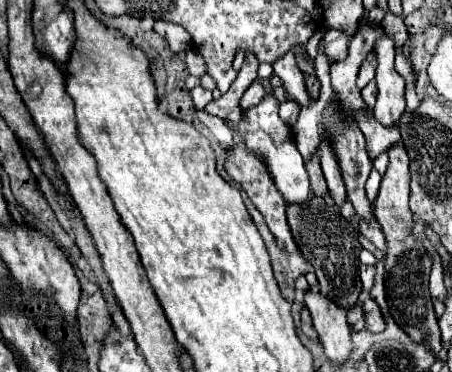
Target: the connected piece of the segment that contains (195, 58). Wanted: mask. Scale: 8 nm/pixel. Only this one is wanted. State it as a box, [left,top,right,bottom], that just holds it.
[185,50,206,77]

